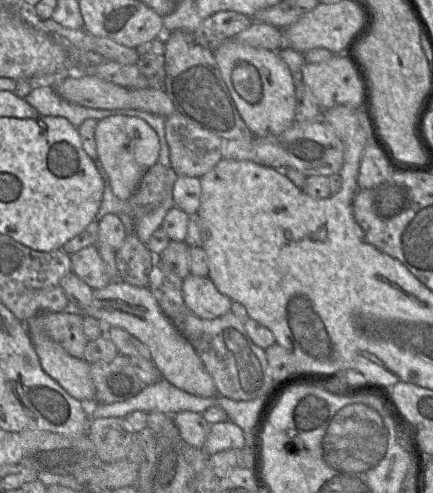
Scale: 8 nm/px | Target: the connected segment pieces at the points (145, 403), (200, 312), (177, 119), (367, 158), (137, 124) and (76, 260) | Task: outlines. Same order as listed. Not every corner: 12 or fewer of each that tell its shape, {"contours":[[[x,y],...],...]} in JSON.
{"contours":[[[161,378],[127,400],[88,406],[90,419],[138,410],[201,414],[217,396],[195,396]],[[209,277],[182,283],[187,307],[202,319],[231,311],[232,300]],[[177,111],[165,135],[178,176],[201,178],[222,139]],[[369,133],[358,173],[359,189],[390,174],[382,149]],[[138,117],[98,121],[98,160],[128,200],[159,160],[157,133]],[[96,244],[70,257],[72,272],[93,290],[112,281]]]}

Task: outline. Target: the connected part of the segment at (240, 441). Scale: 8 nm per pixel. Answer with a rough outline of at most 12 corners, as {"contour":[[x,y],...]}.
{"contour":[[231,421],[209,426],[208,455],[245,446],[245,433]]}

